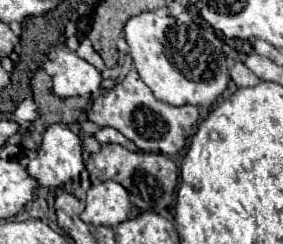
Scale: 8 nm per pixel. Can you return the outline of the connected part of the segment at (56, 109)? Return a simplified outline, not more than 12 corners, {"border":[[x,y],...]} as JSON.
{"border":[[39,69],[31,79],[41,123],[73,123],[87,101],[57,97],[51,77]]}

